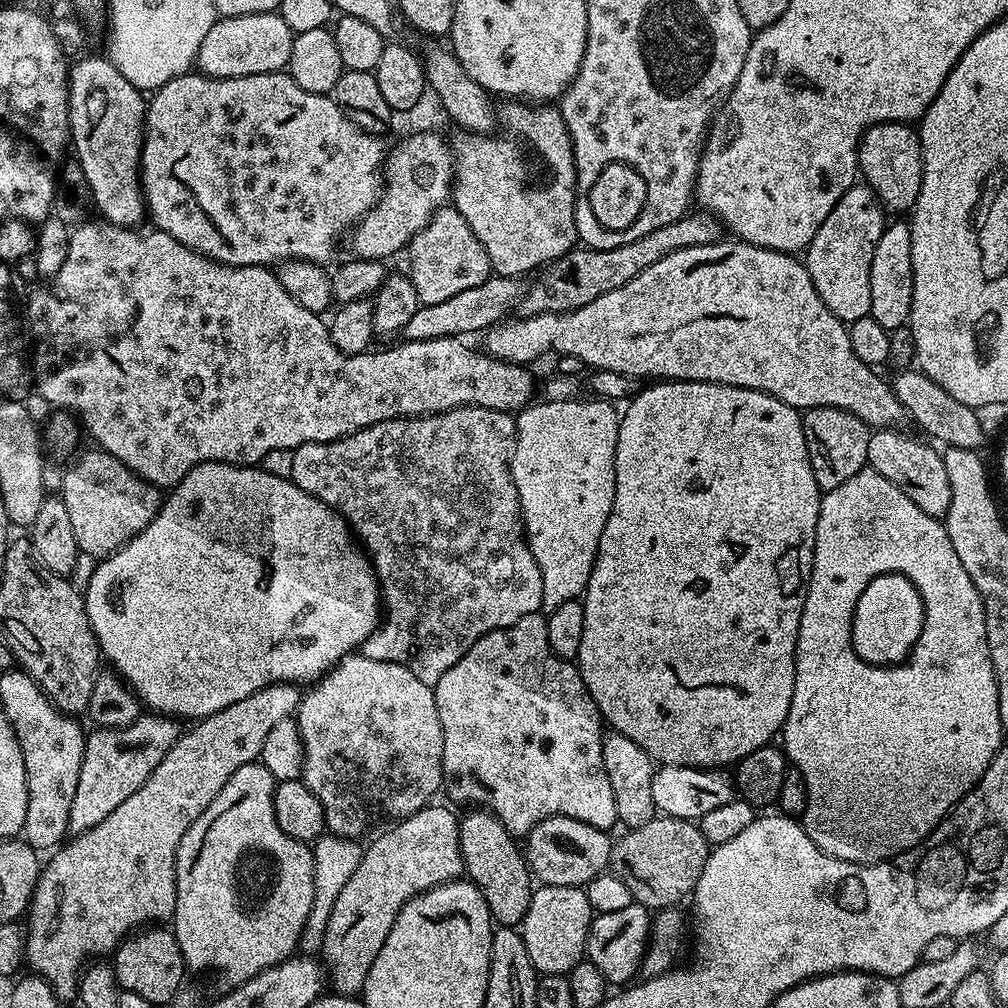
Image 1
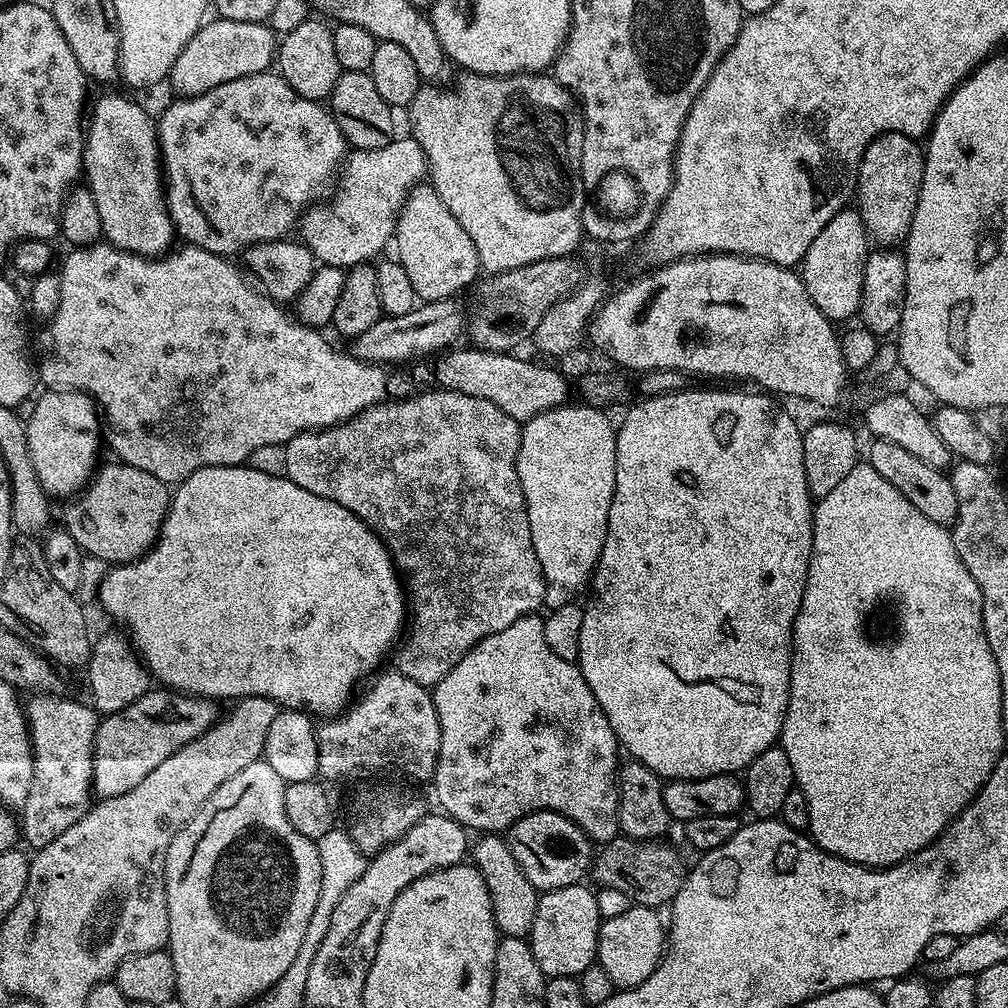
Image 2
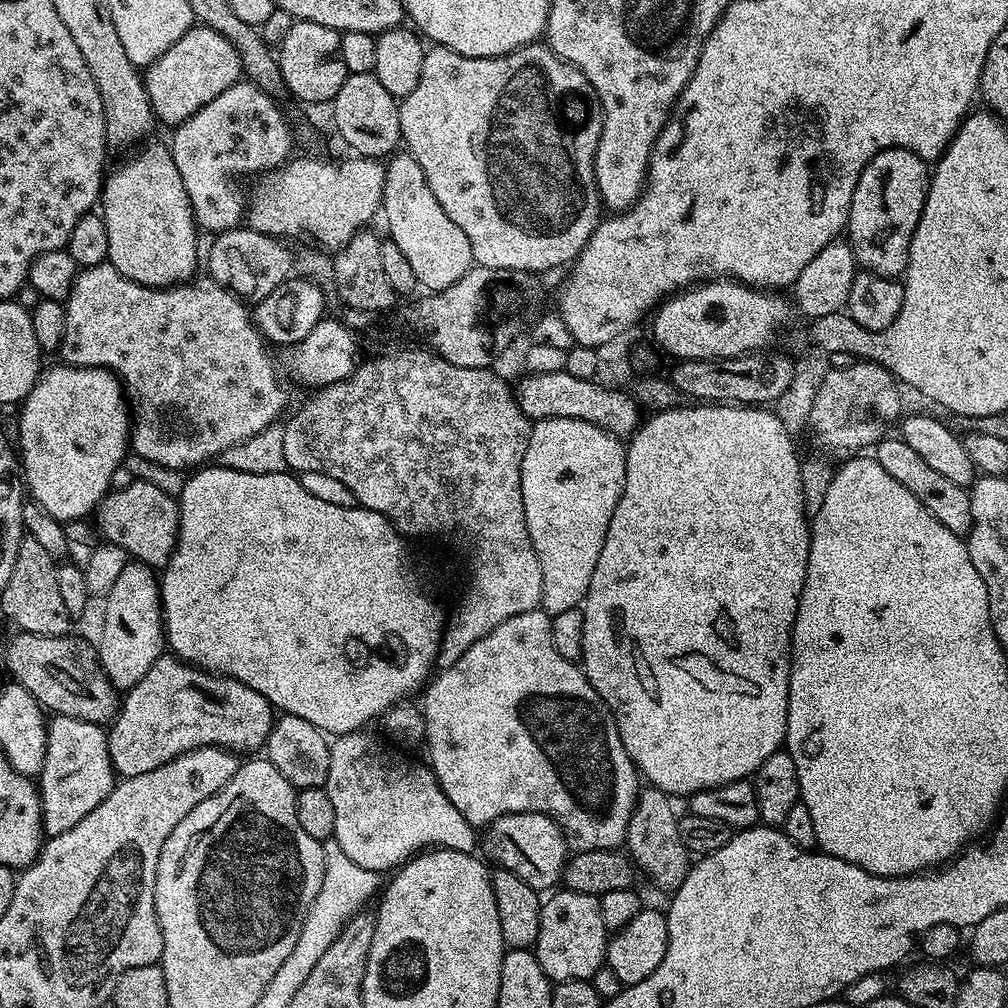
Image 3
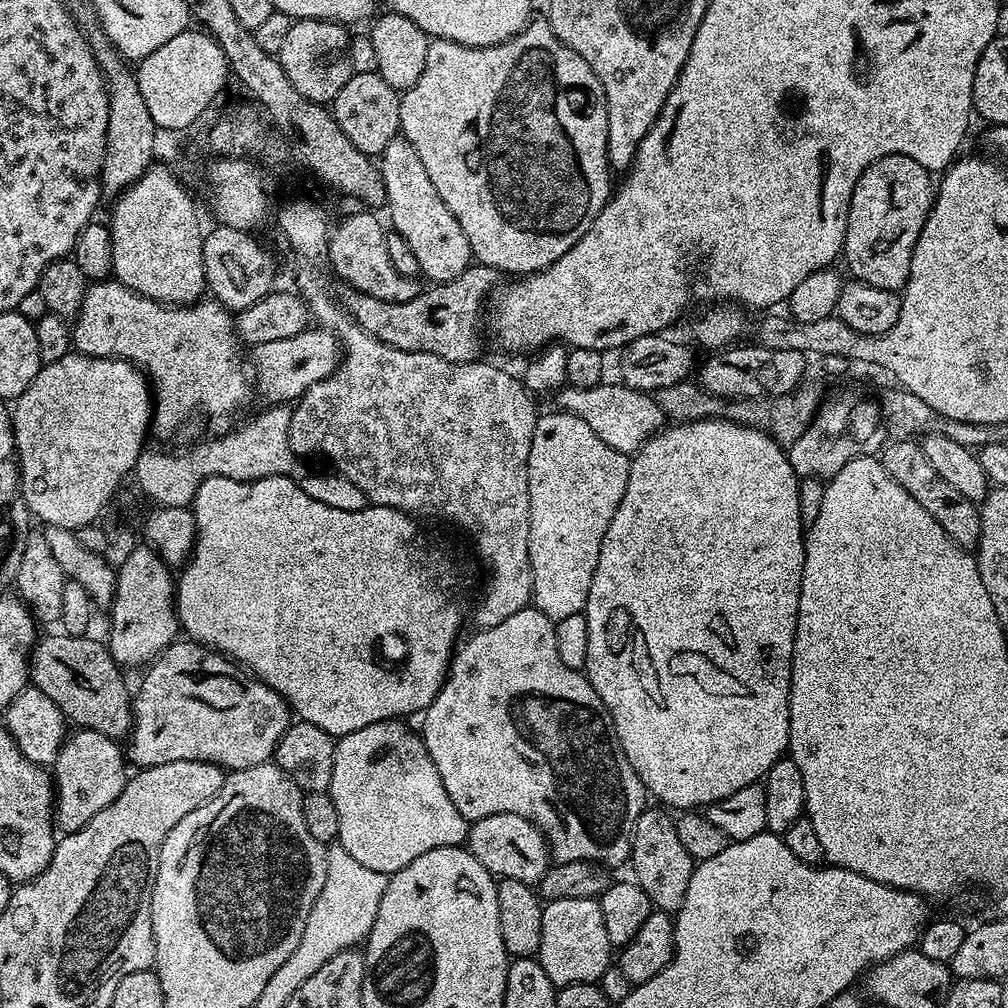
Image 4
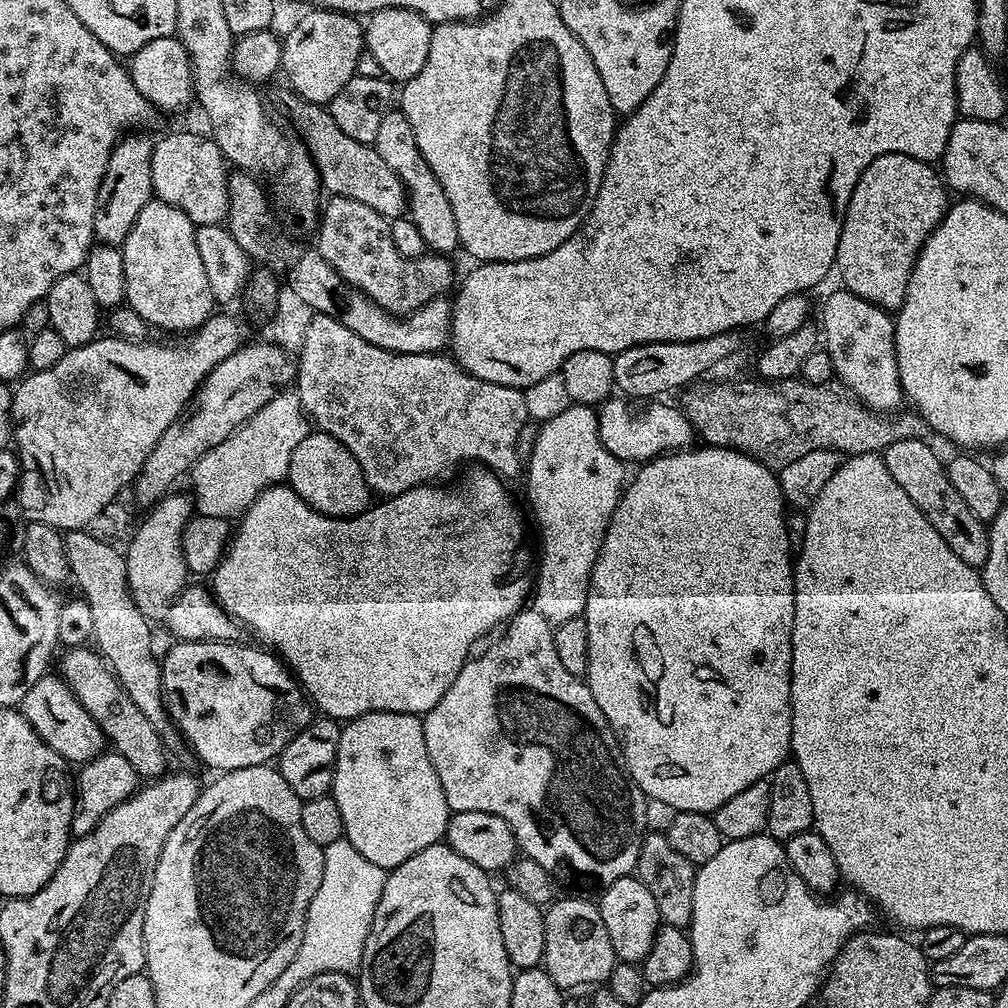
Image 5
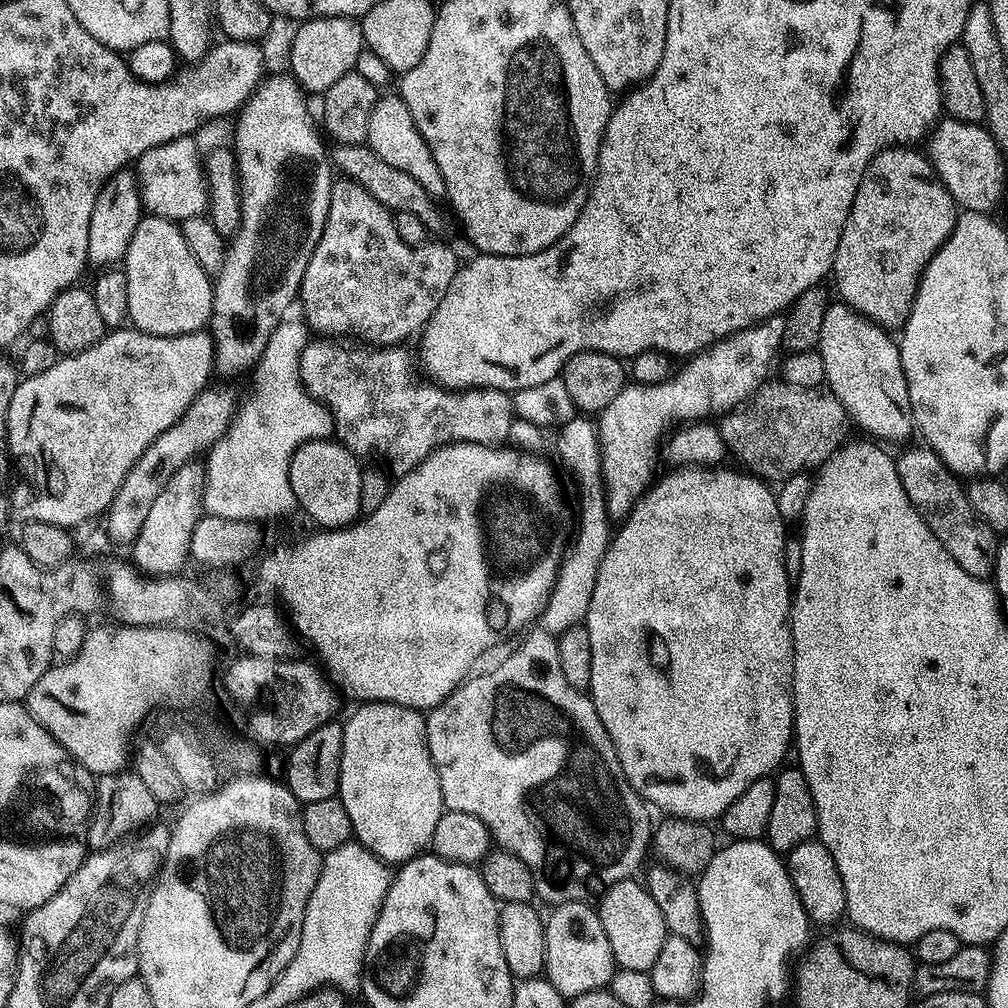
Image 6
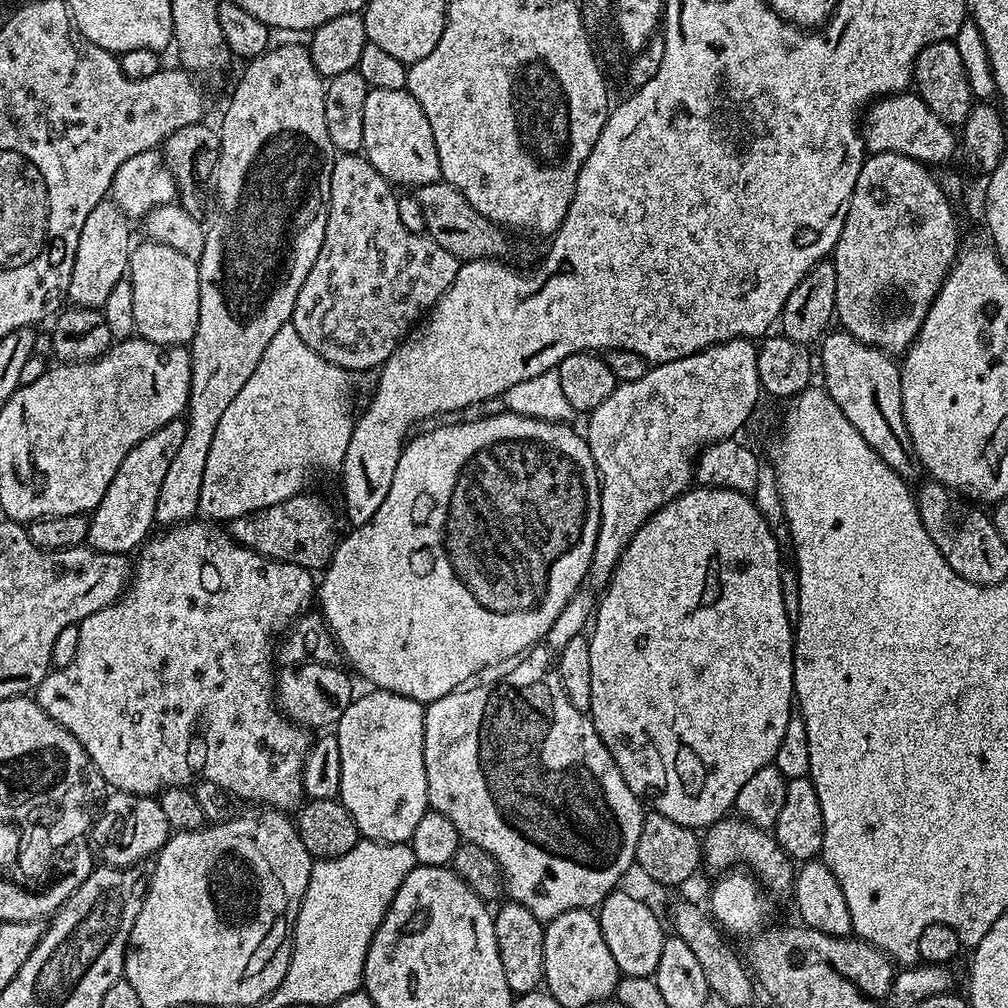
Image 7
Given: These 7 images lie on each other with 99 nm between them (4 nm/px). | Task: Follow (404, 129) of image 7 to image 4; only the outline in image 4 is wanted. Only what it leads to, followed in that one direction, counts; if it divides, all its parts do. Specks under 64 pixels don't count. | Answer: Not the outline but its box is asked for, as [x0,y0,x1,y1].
[378,135,473,284]

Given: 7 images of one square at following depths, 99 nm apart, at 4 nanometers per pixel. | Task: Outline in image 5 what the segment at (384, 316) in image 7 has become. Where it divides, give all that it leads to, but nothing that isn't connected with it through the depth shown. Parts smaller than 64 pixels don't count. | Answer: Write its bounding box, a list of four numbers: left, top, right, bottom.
[318,195,452,316]

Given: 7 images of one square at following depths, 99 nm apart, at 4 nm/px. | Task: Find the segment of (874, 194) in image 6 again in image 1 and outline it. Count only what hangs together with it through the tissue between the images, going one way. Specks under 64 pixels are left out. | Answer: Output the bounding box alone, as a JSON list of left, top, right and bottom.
[859,122,924,214]

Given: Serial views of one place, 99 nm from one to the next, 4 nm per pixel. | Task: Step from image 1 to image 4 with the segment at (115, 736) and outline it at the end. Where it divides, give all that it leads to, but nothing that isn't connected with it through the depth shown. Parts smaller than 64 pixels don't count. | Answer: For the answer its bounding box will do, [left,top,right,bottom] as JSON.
[126,638,294,770]

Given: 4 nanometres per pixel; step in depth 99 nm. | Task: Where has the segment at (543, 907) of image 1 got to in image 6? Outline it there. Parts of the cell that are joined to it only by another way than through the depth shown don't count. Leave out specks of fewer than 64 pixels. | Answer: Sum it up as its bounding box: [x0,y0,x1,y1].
[543,900,617,998]

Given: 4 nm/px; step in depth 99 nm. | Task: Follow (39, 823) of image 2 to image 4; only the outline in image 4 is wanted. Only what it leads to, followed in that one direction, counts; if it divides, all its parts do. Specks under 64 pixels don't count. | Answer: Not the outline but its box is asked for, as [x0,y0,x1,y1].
[54,728,130,834]

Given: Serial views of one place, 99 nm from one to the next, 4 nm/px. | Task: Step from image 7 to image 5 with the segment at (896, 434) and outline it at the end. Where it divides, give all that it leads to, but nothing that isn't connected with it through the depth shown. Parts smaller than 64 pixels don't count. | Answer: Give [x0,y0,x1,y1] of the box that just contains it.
[819,291,906,413]

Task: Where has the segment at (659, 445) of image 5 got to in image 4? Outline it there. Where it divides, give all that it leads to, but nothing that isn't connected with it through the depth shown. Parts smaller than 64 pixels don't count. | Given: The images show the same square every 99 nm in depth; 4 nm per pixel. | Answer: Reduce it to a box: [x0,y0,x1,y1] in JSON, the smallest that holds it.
[555,382,666,454]

